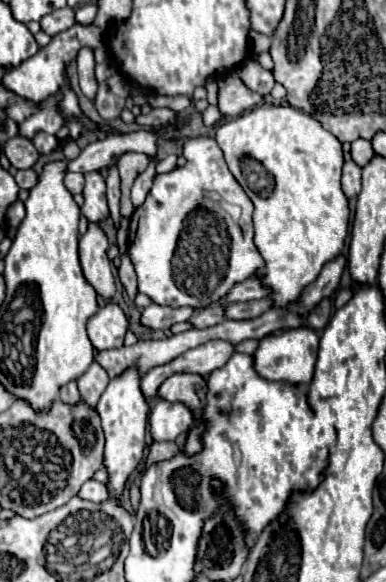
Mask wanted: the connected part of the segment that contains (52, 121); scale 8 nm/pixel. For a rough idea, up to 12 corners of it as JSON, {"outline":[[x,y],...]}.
{"outline":[[44,108],[18,124],[20,136],[56,134],[64,118],[56,108]]}

